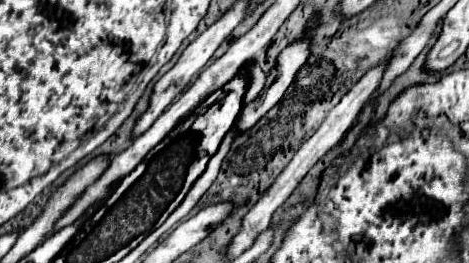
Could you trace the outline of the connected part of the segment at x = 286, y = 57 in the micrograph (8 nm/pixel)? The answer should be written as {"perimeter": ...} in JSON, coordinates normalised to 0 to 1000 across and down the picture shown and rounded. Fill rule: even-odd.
{"perimeter":[[[652,148],[614,171],[597,202],[588,255],[567,293],[567,331],[559,338],[559,361],[550,361],[550,376],[542,376],[533,407],[516,414],[516,483],[507,483],[507,498],[533,490],[567,422],[576,422],[576,407],[584,407],[597,384],[610,331],[623,316],[631,270],[644,255],[648,224],[657,217],[657,202],[661,194]]]}

